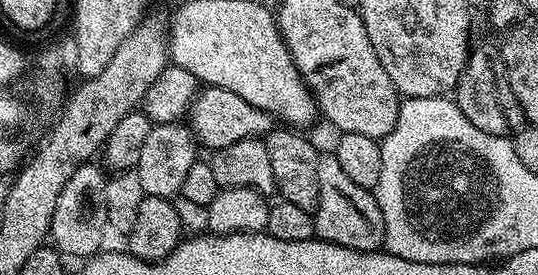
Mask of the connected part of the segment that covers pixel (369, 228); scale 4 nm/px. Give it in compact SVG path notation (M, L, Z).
M333 152L322 153L319 160L319 200L313 214L313 228L321 241L352 250L379 250L385 240L383 212L379 212L376 193L350 180Z

